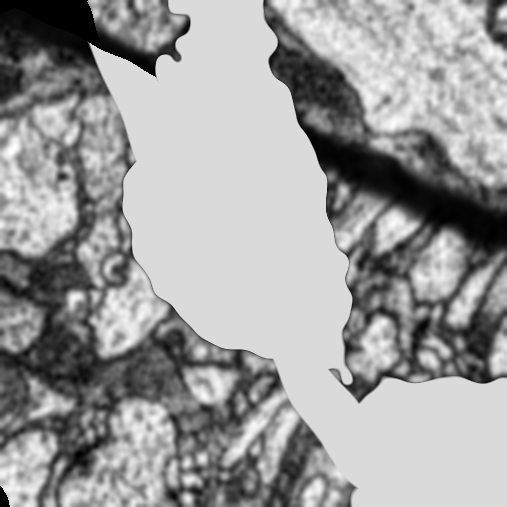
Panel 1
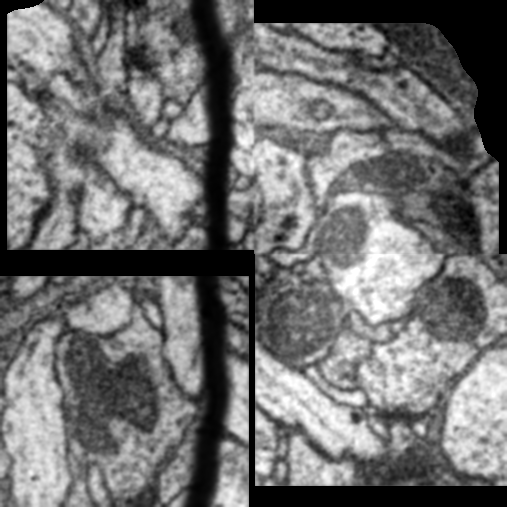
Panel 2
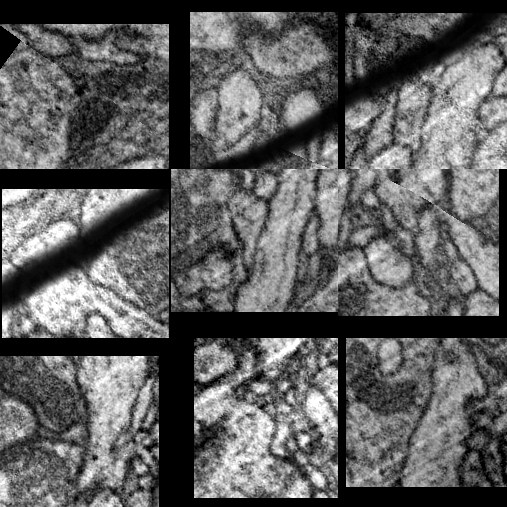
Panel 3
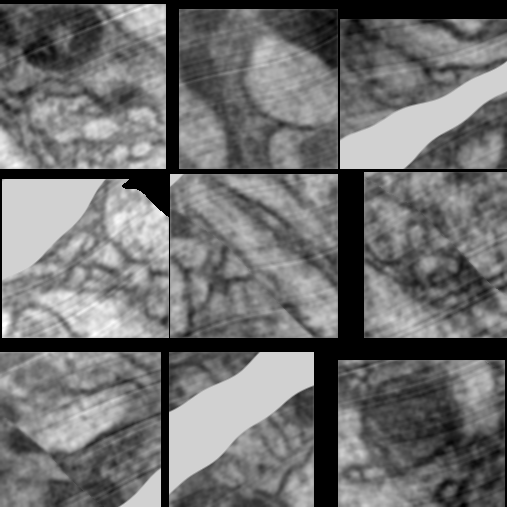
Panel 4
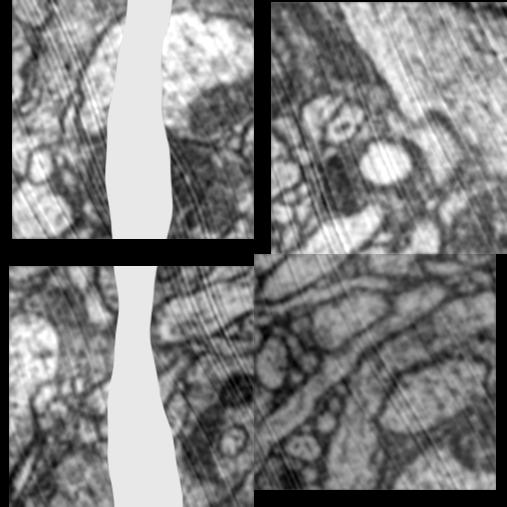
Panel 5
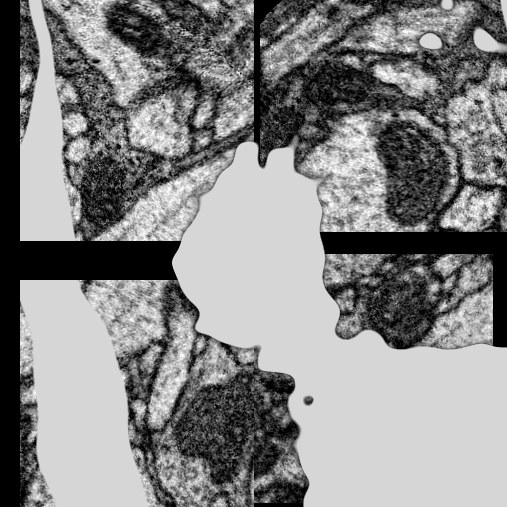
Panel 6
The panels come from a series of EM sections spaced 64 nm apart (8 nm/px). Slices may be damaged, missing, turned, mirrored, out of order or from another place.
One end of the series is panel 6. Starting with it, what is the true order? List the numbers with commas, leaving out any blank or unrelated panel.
6, 2, 4, 3, 5, 1

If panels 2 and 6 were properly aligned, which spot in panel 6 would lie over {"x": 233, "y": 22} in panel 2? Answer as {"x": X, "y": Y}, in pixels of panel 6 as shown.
{"x": 80, "y": 20}

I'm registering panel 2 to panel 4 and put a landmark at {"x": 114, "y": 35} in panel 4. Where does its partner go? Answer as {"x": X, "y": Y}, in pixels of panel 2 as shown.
{"x": 87, "y": 467}

